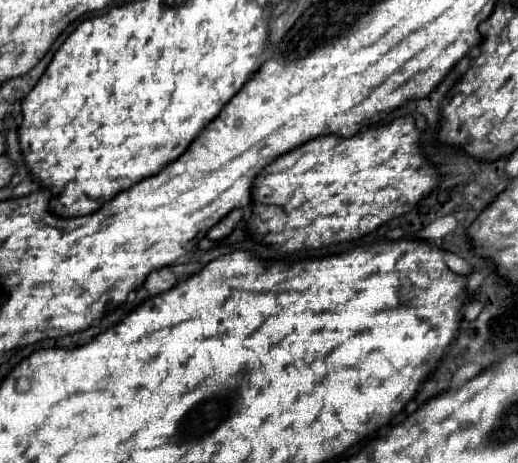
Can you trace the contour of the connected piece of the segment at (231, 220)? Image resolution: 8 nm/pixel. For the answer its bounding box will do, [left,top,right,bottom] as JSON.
[207,209,243,241]

